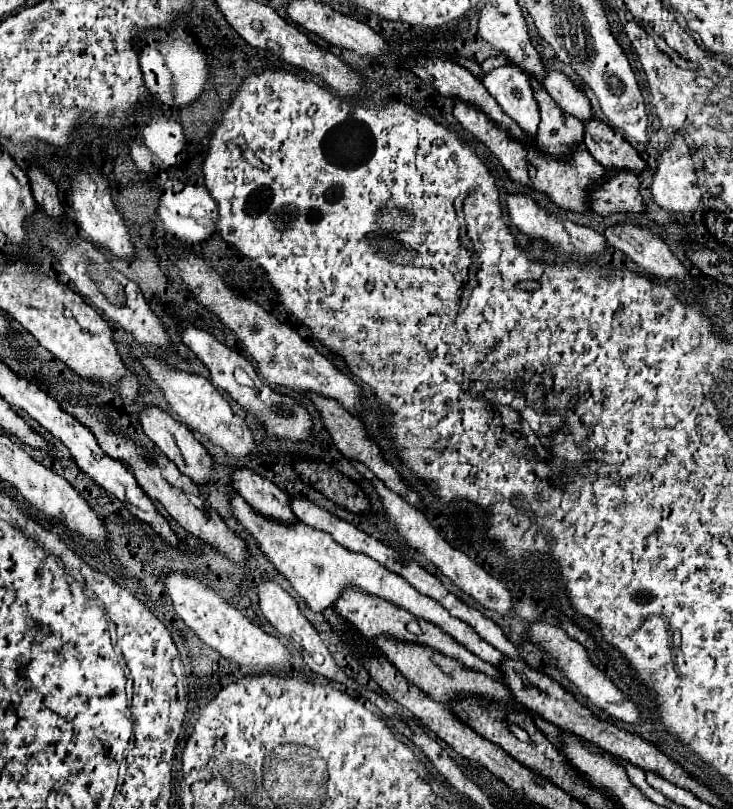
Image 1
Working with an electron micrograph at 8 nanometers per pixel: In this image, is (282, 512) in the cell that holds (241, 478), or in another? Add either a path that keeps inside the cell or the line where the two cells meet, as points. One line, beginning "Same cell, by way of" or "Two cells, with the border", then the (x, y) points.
Same cell, by way of (268, 505)

